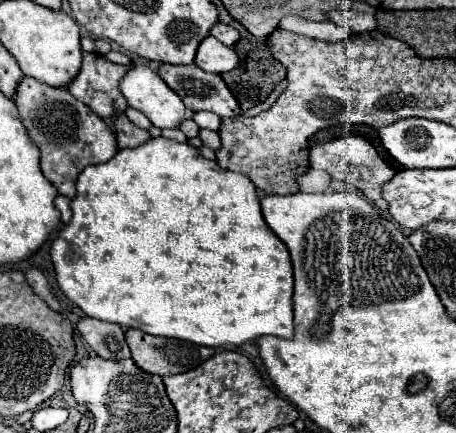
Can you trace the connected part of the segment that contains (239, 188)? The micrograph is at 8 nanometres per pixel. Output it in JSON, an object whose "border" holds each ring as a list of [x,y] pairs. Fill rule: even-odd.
{"border":[[[150,138],[146,144],[138,148],[124,148],[108,160],[106,164],[86,166],[78,176],[76,198],[72,200],[74,216],[64,226],[60,236],[52,242],[52,262],[56,270],[56,280],[60,290],[78,304],[90,318],[106,320],[120,324],[124,328],[138,328],[146,334],[178,338],[200,346],[242,346],[246,342],[254,342],[260,336],[278,336],[292,338],[294,336],[294,310],[292,310],[292,294],[294,294],[294,276],[292,276],[292,260],[286,244],[270,230],[260,212],[260,199],[256,194],[256,186],[250,178],[222,170],[216,162],[200,156],[198,148],[190,144],[180,144],[166,138]]]}

